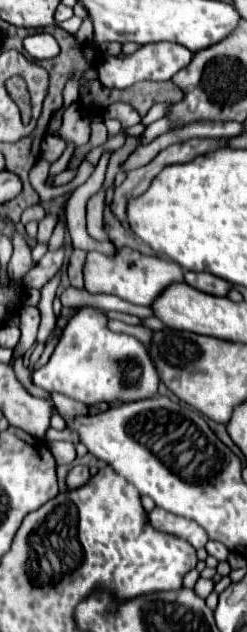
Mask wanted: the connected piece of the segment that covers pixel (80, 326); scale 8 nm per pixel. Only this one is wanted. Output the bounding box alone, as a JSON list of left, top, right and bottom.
[34,308,160,406]

